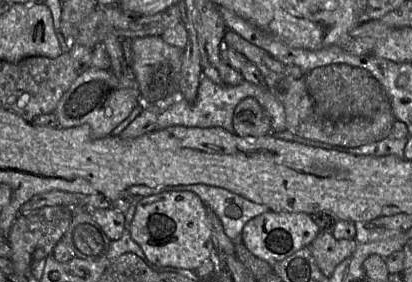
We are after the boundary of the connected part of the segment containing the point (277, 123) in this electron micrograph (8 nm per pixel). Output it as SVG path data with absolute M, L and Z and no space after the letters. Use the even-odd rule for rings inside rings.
M205 75L201 76L196 100L188 102L180 97L176 98L158 117L155 130L170 126L221 127L235 133L232 125L233 112L237 104L247 97L255 98L267 113L271 120L272 134L286 141L300 143L300 137L286 130L284 106L265 86L258 86L246 80L235 86L218 85Z

